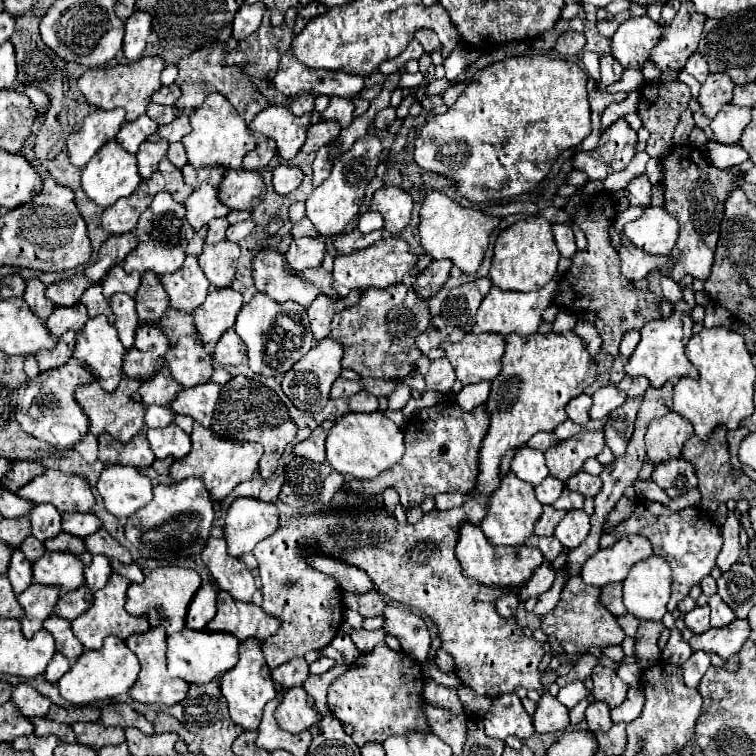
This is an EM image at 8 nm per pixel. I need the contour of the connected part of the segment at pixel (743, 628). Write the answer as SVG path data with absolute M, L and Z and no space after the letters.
M735 620L731 626L723 626L723 628L709 628L703 634L695 634L689 640L689 646L693 652L697 650L705 650L705 652L715 652L717 656L721 656L723 660L731 658L733 654L737 654L743 646L743 642L749 636L749 624L747 620Z

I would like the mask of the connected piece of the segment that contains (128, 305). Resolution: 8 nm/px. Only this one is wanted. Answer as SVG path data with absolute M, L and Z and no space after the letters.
M115 294L111 296L111 310L115 314L115 328L119 332L121 344L131 348L135 330L139 326L139 320L135 318L135 300L127 294Z

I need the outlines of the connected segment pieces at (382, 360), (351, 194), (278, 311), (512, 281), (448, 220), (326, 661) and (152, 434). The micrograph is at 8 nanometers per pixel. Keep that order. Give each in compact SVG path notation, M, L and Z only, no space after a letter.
M405 284L391 286L391 290L365 290L353 308L347 308L335 314L331 322L329 338L333 338L343 346L343 360L341 360L343 368L355 370L361 378L371 376L371 378L383 378L383 380L397 380L397 378L405 378L415 370L415 360L421 358L415 346L415 338L427 330L429 320L431 320L431 314L429 314L427 300L421 300Z
M367 134L359 138L353 144L353 148L345 154L337 154L337 148L339 146L331 146L331 156L335 156L337 160L333 162L333 170L329 178L321 186L317 186L305 200L305 216L323 236L333 236L343 232L347 222L359 212L359 206L365 196L365 188L375 178L375 170L381 156L381 142L375 134Z
M257 292L249 304L241 308L235 322L235 332L247 346L249 368L259 376L281 376L289 372L291 366L315 346L315 340L311 338L311 330L307 326L305 308L295 306L295 302L271 302L271 298L261 292Z
M531 216L511 224L497 236L489 278L493 286L501 290L535 292L541 290L555 276L557 262L559 262L559 250L551 234L551 224L541 216Z
M431 190L425 196L425 202L421 206L421 222L419 222L419 236L421 236L421 246L423 250L433 256L433 260L447 258L457 266L463 274L475 274L485 250L489 246L489 236L491 232L499 226L501 218L487 216L475 208L463 208L455 204L447 194Z
M320 657L318 660L310 664L309 673L311 675L319 675L330 670L335 665L335 661L330 658Z
M169 424L159 430L149 430L147 440L151 444L151 450L157 460L173 456L175 460L181 460L191 452L191 440L189 436L175 424Z

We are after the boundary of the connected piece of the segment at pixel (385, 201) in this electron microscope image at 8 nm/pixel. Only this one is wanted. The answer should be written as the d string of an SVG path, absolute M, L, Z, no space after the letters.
M379 188L373 194L369 210L379 212L383 216L383 220L385 220L383 228L389 234L397 234L409 224L413 200L411 200L411 194L407 194L399 188Z

